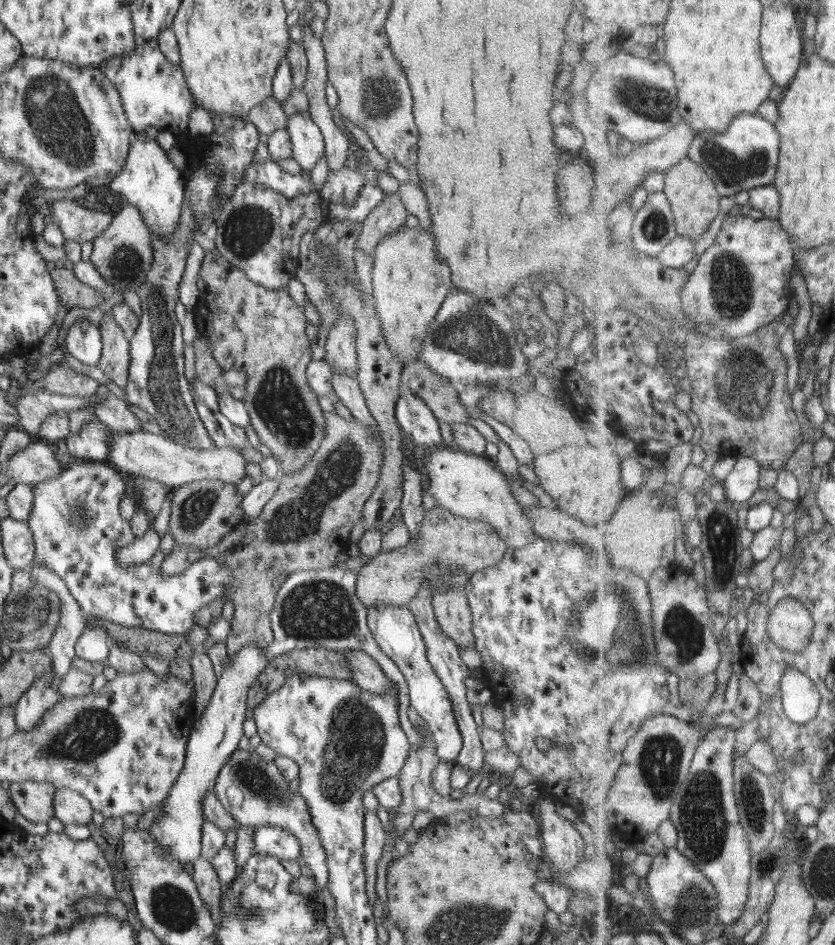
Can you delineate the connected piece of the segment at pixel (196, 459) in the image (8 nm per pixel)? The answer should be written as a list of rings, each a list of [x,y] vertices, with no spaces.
[[[111,431],[109,443],[111,449],[106,461],[118,468],[119,472],[158,481],[170,489],[198,480],[220,480],[224,484],[238,485],[247,477],[247,460],[239,451],[230,447],[221,447],[218,450],[196,449],[162,435],[143,431],[126,434]]]

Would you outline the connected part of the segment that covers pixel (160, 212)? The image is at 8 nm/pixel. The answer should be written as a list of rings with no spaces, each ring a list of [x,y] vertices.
[[[140,133],[132,140],[124,168],[109,182],[109,188],[122,194],[126,203],[133,204],[142,213],[150,234],[154,233],[155,238],[164,239],[165,242],[174,242],[174,236],[179,231],[181,204],[185,198],[185,179],[184,172],[172,164],[167,151],[158,144],[157,139],[149,139]]]

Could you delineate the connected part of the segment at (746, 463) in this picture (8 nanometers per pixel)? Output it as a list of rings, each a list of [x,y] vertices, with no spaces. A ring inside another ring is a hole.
[[[754,457],[739,459],[735,469],[723,483],[728,500],[736,501],[740,505],[748,502],[758,490],[764,488],[763,464]]]

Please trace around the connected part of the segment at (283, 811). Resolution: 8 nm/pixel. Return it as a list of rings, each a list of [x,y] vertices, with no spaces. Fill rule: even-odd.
[[[238,748],[228,757],[228,760],[225,760],[222,768],[219,768],[213,791],[239,826],[275,825],[284,827],[298,839],[302,859],[304,863],[310,865],[310,871],[314,873],[316,882],[315,891],[306,898],[316,904],[318,892],[328,883],[326,856],[322,842],[318,838],[318,832],[312,824],[306,799],[296,790],[290,790],[290,781],[286,780],[276,763],[264,760],[255,749],[248,751]]]

